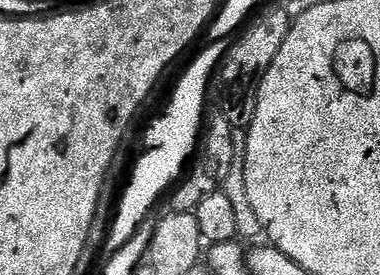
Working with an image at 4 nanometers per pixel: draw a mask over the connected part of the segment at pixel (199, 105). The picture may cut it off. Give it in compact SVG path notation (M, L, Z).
M210 44L203 48L202 57L196 58L187 67L186 74L179 79L178 86L170 97L170 106L167 107L166 114L151 123L150 130L146 133L146 150L143 151L142 158L135 163L134 170L130 173L130 182L127 183L126 190L118 201L118 214L115 215L114 222L110 225L110 234L106 237L107 254L117 252L133 239L137 230L144 225L150 208L157 203L158 196L166 188L169 190L183 176L188 162L195 156L194 144L198 141L198 128L202 125L202 108L206 105L206 87L212 81L207 77L206 69L218 53L226 55L222 52L220 44L218 49L214 49Z

